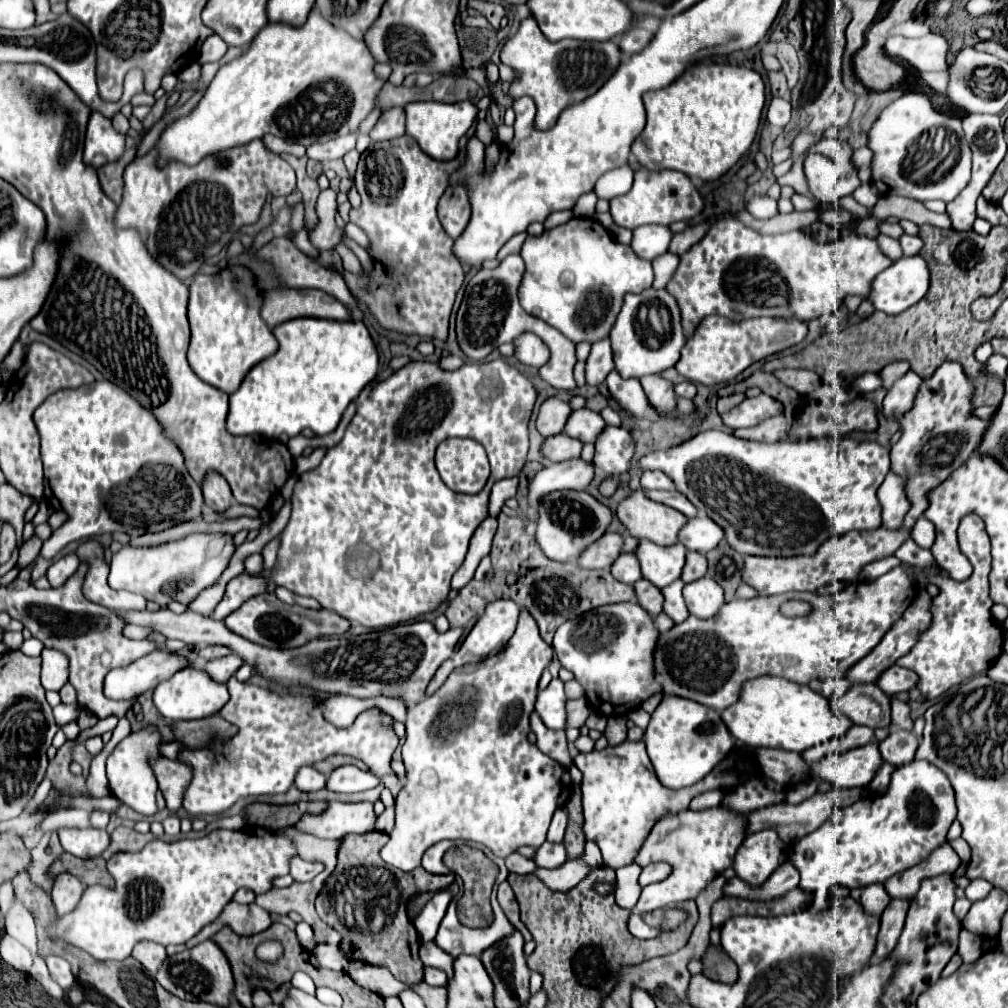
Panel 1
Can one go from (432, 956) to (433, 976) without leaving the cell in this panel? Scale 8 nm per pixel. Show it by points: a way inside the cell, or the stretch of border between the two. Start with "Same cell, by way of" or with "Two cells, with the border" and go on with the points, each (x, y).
Two cells, with the border (425, 967), (434, 967), (442, 969), (444, 972), (447, 972), (447, 976), (450, 979)

